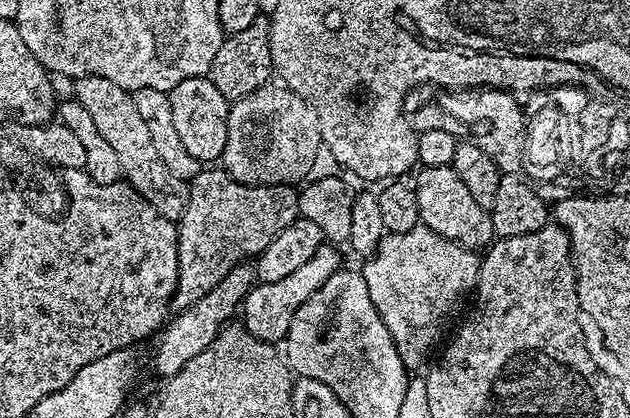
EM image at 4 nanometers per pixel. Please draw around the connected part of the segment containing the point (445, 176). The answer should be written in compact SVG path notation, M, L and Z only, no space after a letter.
M452 166L423 167L418 170L419 178L413 181L417 195L419 220L437 235L457 243L465 249L483 251L492 244L495 232L491 222L491 214L473 195L469 195L469 187L461 183L461 175Z

